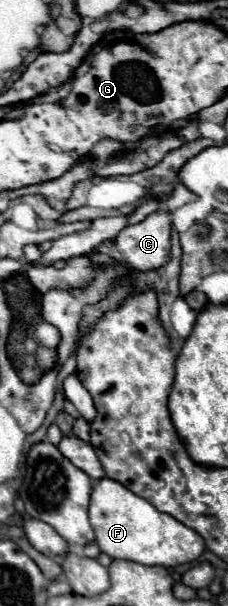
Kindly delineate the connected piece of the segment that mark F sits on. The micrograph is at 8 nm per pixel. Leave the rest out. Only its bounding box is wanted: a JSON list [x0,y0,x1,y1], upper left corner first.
[89,477,205,567]

